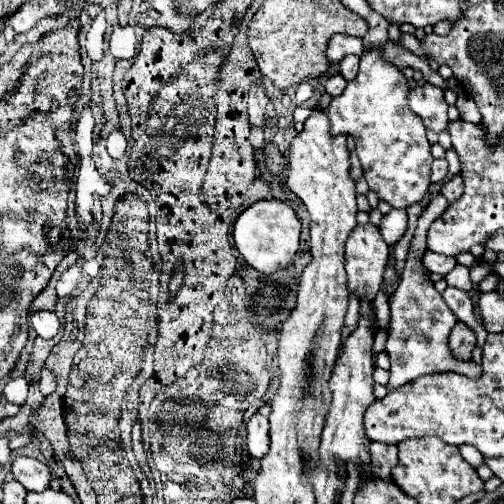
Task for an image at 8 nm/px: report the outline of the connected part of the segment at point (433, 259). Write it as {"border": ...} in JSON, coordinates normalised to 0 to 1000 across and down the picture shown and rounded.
{"border":[[[845,496],[841,500],[841,512],[837,512],[837,524],[845,528],[849,540],[865,540],[873,548],[885,548],[893,536],[901,536],[905,516],[901,512],[889,512],[881,504],[861,504],[861,500]]]}

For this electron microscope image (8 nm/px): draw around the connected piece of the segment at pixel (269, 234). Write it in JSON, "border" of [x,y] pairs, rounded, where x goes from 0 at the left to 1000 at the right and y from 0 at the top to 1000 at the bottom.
{"border":[[[516,397],[488,413],[464,444],[464,488],[492,528],[520,544],[540,544],[556,532],[567,532],[583,504],[591,500],[595,476],[595,437],[587,421],[560,397]]]}

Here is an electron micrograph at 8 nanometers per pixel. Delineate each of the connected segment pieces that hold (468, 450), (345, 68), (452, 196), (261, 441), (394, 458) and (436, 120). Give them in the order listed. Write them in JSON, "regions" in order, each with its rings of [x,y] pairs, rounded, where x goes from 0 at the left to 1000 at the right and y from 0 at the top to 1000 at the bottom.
{"regions":[[[[913,885],[909,889],[913,893],[913,901],[917,901],[917,909],[933,921],[933,925],[952,925],[956,917],[960,917],[960,909],[956,909],[956,901],[944,893],[944,889],[937,889],[937,885]]],[[[698,107],[694,111],[683,111],[679,123],[675,123],[675,151],[694,163],[710,147],[710,127],[714,127],[714,115],[710,111],[698,111]]],[[[913,345],[901,349],[901,353],[897,353],[889,365],[881,365],[881,373],[877,373],[877,385],[881,385],[881,393],[885,393],[889,401],[905,401],[905,397],[917,389],[917,381],[921,381],[921,361],[917,361]]],[[[504,821],[488,841],[488,877],[500,909],[520,909],[532,897],[532,829]]],[[[734,877],[734,905],[738,905],[738,937],[754,948],[770,948],[778,921],[790,917],[790,889],[786,881],[758,881]]],[[[841,167],[810,187],[810,210],[813,218],[837,234],[841,250],[861,262],[877,262],[889,254],[889,206],[881,198],[881,179]]]]}

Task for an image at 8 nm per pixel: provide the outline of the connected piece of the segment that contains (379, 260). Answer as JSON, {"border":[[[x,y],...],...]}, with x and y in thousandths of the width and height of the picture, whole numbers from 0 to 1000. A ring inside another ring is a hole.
{"border":[[[722,444],[698,456],[687,480],[690,583],[702,583],[710,595],[730,591],[730,599],[742,599],[758,563],[770,500],[774,492],[746,448]]]}

